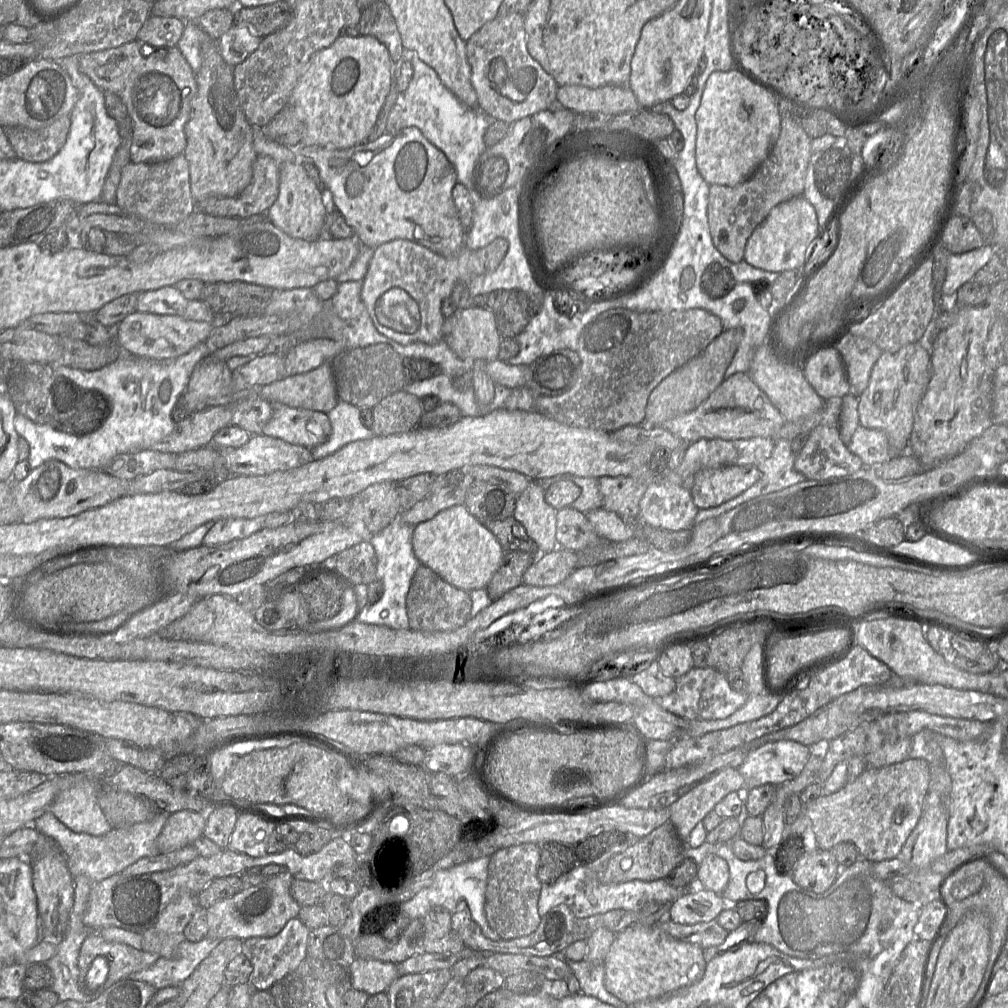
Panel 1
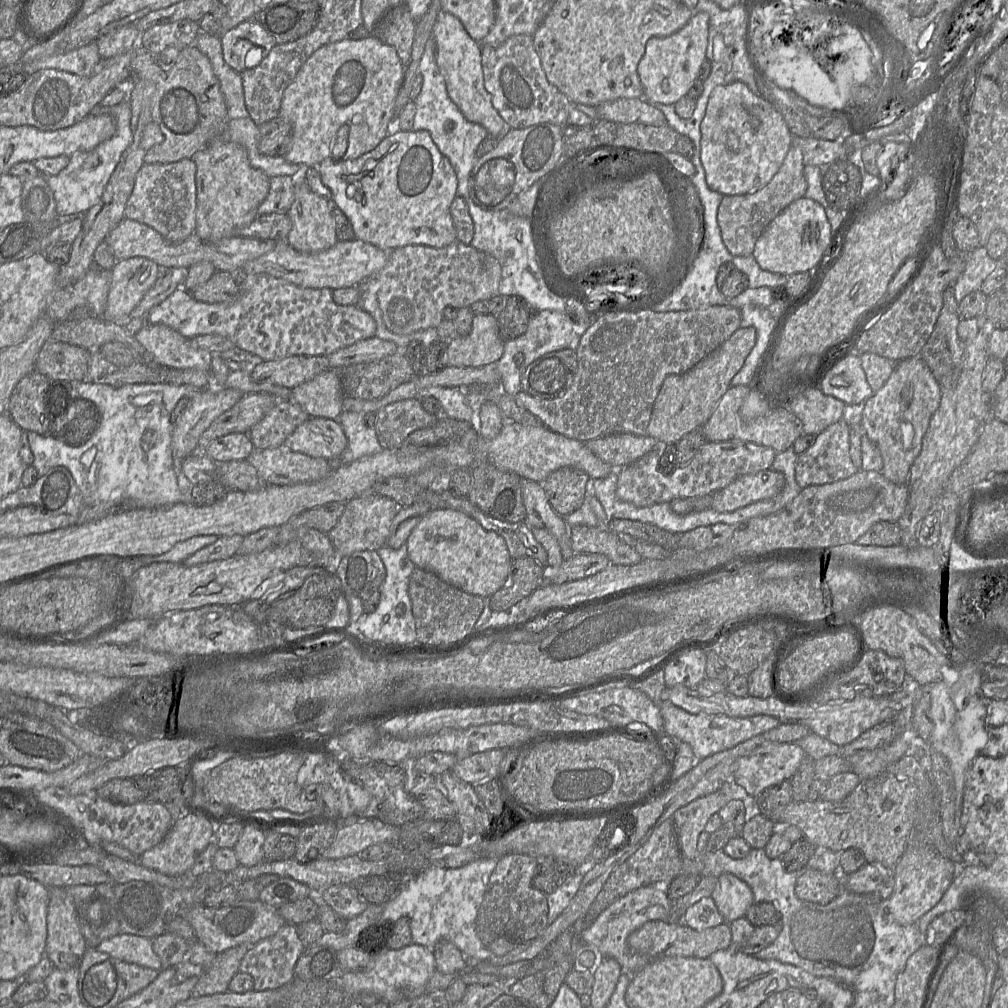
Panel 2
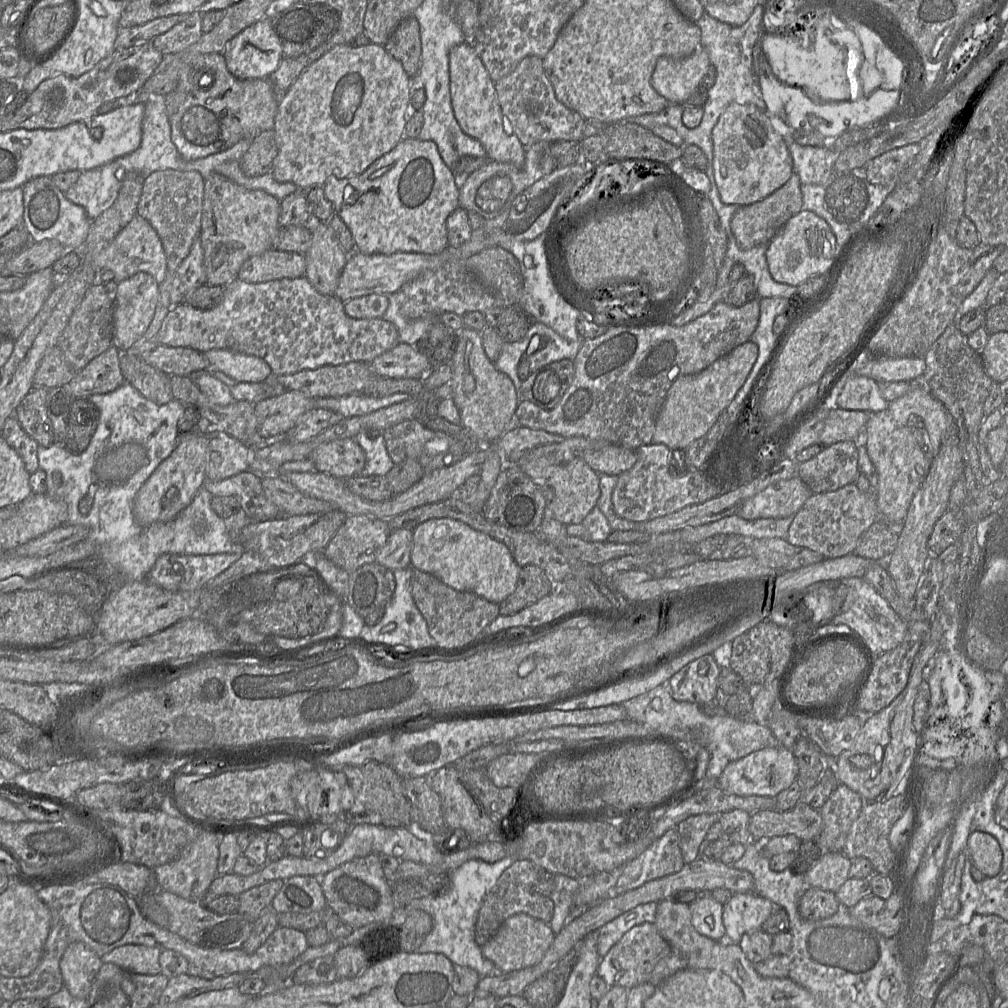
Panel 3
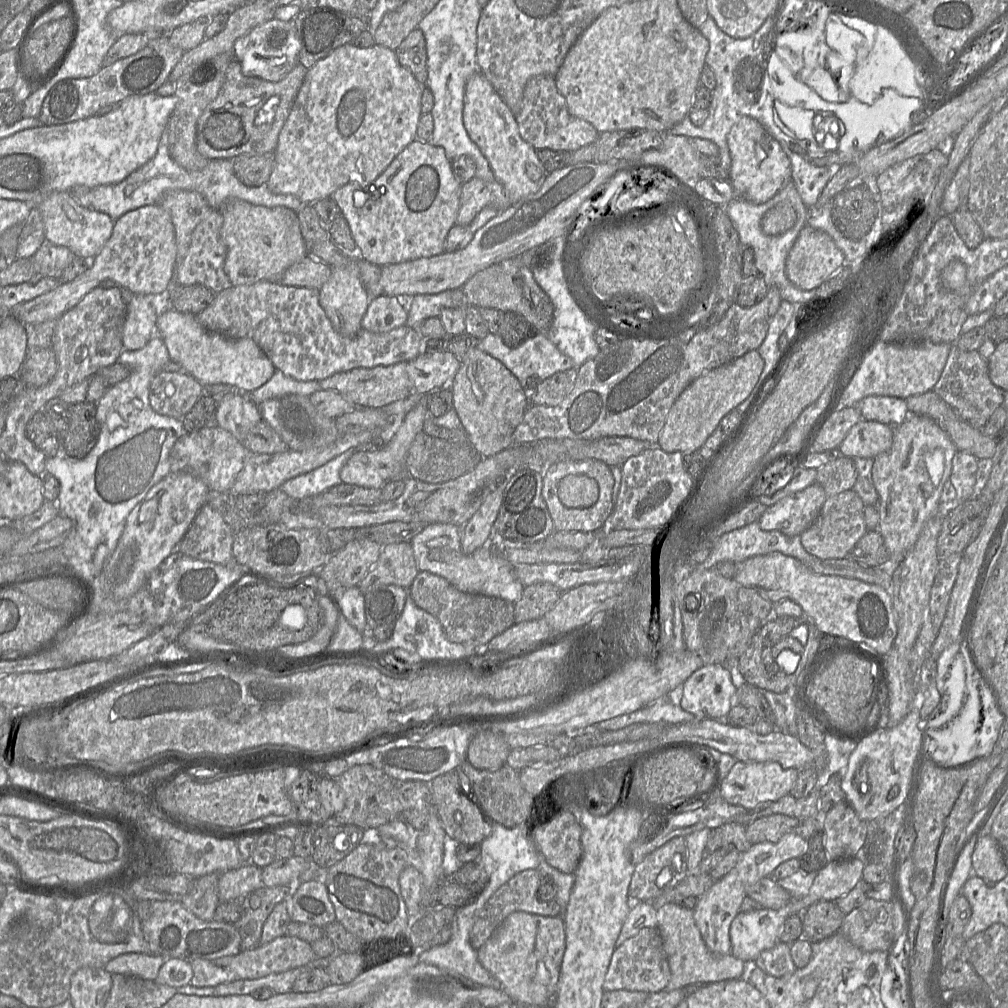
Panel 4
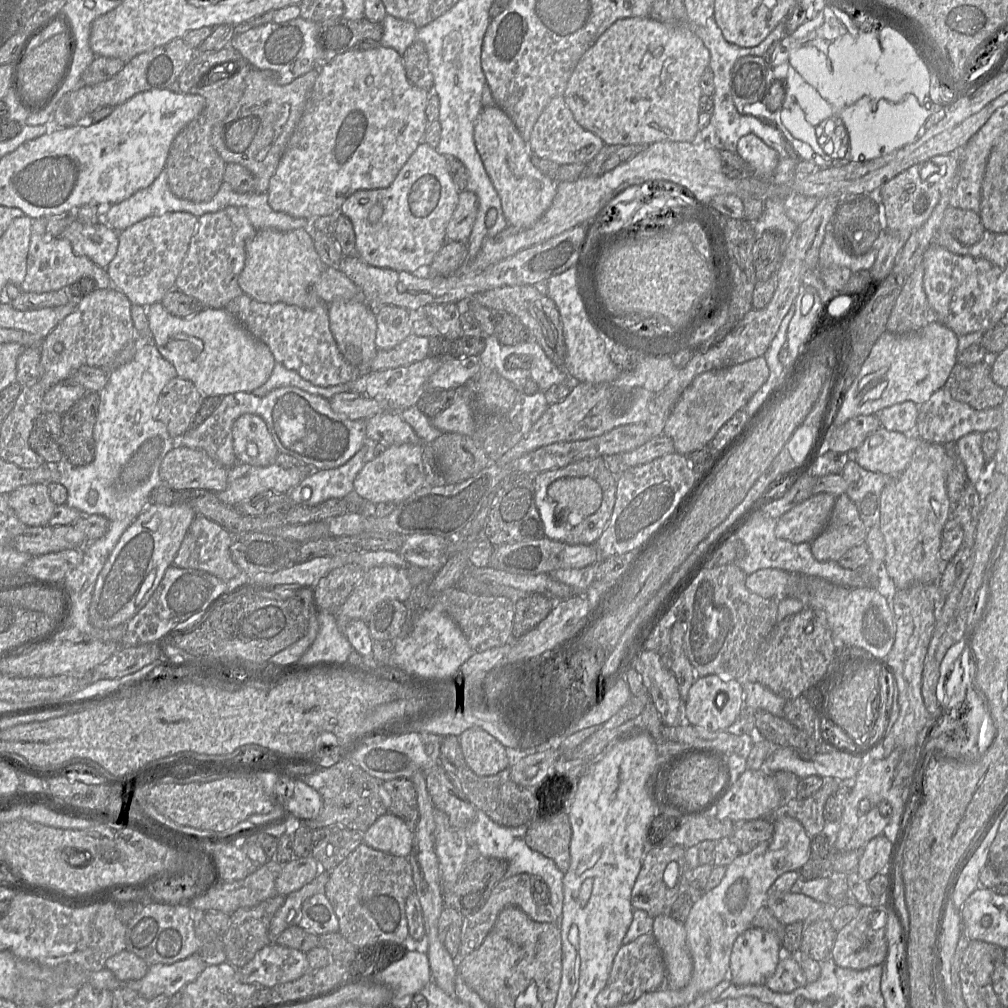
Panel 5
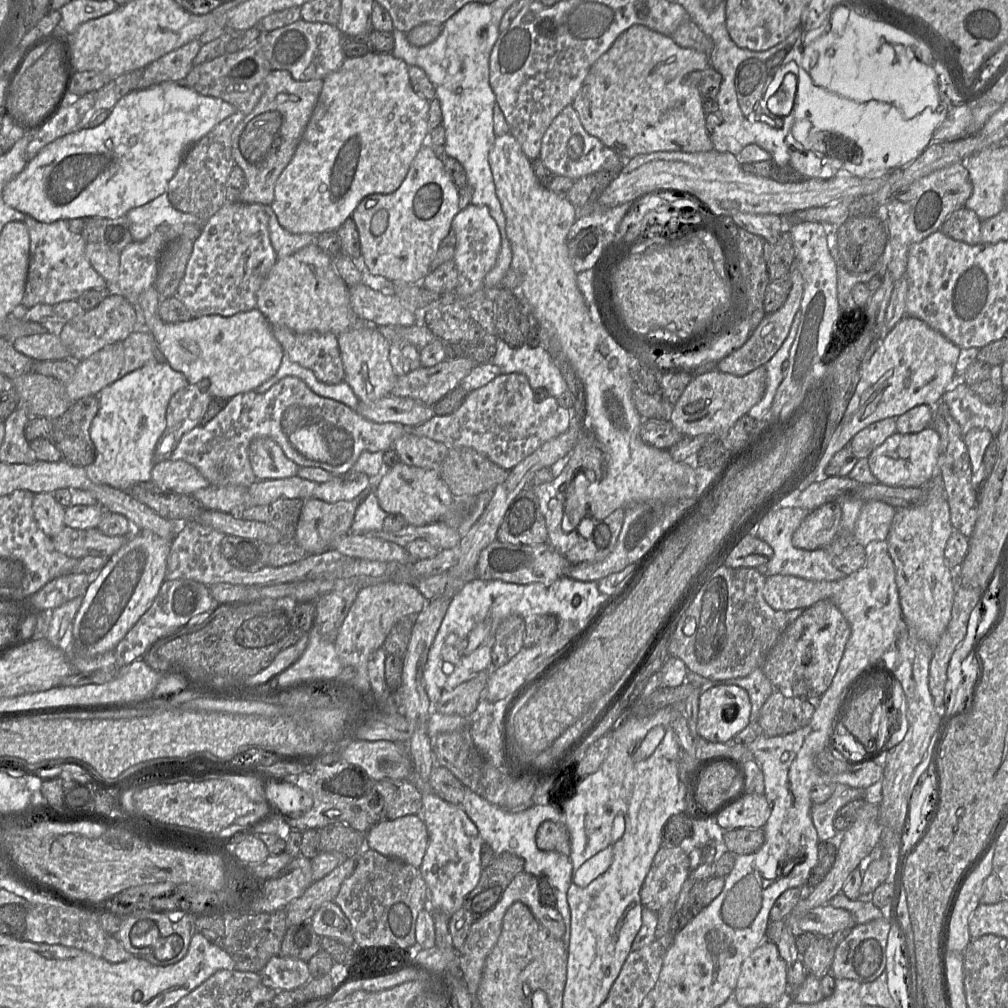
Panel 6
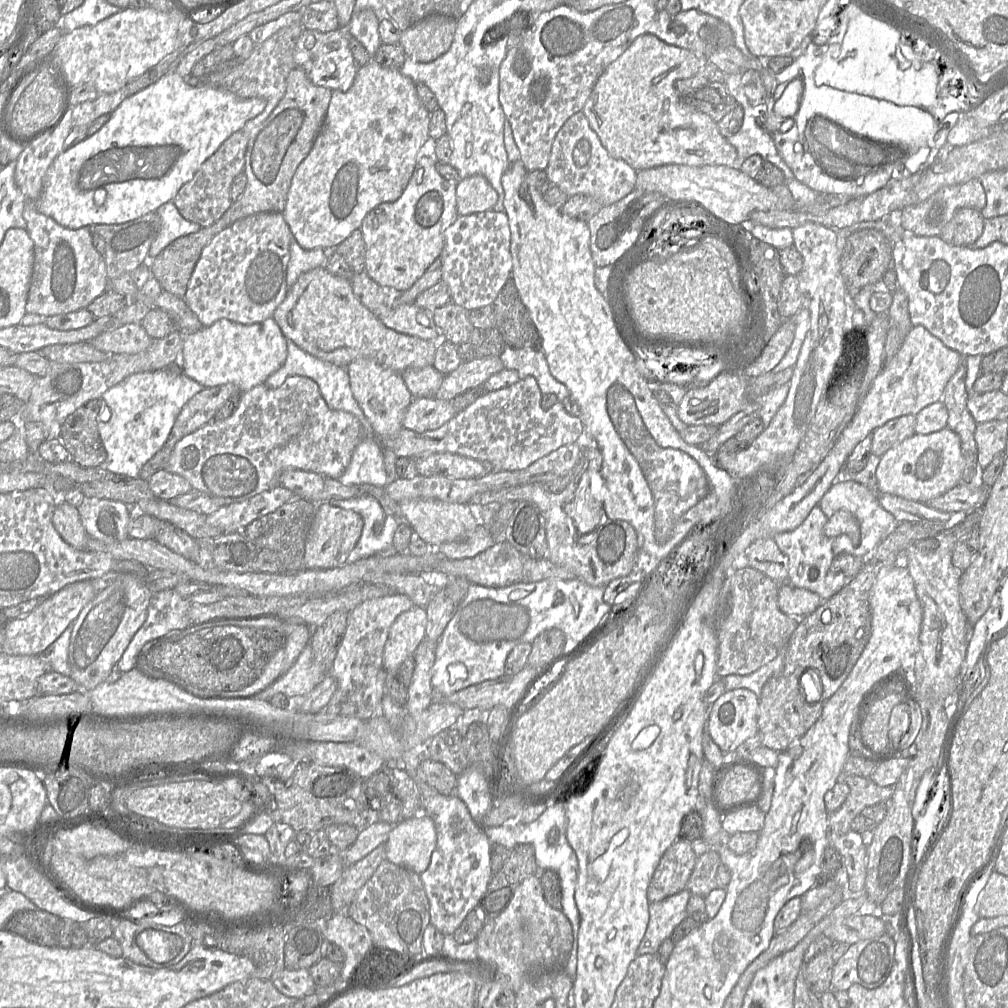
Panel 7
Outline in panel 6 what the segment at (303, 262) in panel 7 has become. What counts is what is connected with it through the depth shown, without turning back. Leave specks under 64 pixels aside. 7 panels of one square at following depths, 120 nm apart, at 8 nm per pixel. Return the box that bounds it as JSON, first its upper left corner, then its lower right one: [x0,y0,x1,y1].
[263,205,317,259]

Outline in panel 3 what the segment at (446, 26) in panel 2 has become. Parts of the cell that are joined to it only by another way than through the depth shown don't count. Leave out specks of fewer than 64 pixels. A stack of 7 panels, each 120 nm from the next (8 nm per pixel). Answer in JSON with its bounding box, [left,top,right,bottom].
[449,41,525,167]

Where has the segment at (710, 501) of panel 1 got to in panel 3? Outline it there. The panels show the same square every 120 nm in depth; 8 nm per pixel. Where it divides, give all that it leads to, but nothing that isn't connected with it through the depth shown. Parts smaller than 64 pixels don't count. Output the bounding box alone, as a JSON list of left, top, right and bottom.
[735,476,812,520]

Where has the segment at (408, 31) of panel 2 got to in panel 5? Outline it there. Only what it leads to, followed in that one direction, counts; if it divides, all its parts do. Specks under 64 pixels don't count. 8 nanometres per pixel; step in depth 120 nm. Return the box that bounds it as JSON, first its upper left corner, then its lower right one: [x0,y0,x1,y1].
[402,41,433,92]

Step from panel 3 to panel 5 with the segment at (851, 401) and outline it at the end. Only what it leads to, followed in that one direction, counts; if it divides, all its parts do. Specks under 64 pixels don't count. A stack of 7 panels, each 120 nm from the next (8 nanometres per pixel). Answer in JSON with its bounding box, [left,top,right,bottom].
[875,401,919,433]

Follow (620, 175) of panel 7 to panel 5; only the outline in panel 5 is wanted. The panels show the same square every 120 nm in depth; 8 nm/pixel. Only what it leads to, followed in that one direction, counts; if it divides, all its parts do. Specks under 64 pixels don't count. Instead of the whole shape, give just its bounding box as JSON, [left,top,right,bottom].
[528,96,604,166]

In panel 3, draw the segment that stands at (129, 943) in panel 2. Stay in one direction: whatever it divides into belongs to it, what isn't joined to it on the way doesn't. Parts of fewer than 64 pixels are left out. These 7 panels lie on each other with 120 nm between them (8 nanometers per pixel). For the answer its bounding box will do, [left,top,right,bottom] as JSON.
[101,944,161,975]

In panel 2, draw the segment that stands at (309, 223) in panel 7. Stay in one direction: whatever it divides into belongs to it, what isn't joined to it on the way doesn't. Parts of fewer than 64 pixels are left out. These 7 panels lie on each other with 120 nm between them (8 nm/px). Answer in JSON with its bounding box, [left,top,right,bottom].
[279,35,405,167]

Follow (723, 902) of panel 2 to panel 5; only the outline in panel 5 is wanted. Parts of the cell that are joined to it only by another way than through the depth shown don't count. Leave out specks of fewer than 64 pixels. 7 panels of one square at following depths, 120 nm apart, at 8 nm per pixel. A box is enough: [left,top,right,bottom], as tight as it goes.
[729,926,782,985]

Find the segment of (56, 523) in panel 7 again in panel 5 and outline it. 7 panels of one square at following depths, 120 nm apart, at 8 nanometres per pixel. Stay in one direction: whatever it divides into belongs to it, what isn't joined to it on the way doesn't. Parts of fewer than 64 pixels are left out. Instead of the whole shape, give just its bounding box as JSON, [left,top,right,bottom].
[8,484,56,527]

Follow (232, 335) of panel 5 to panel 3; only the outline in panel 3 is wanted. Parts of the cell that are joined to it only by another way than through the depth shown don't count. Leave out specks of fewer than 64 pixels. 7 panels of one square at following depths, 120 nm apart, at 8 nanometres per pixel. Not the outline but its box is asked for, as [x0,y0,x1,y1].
[203,349,272,382]

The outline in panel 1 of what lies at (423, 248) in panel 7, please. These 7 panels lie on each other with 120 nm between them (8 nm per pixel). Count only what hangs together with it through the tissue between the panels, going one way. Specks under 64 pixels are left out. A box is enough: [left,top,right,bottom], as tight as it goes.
[291,127,465,258]

